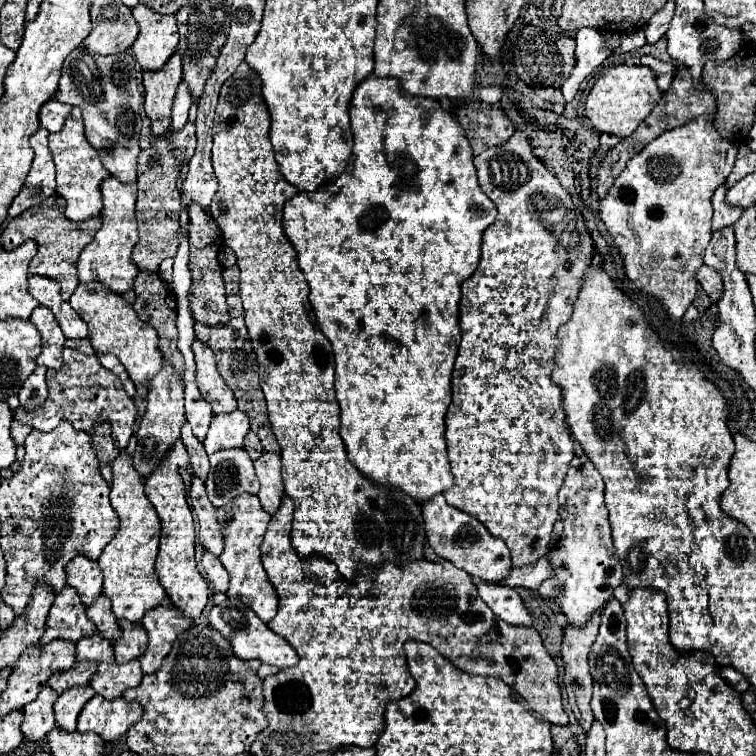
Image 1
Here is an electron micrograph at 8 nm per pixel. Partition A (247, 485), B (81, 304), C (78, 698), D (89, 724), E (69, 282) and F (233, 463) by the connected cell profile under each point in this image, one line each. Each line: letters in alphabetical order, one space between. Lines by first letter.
A F
B
C
D
E

